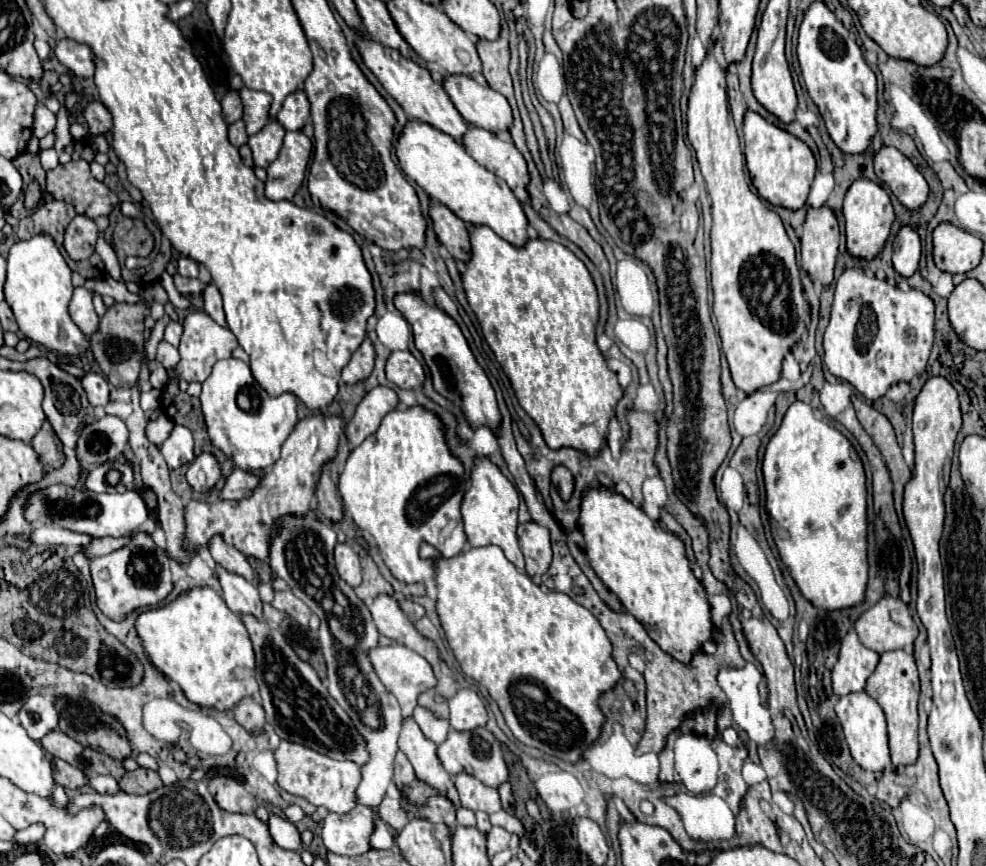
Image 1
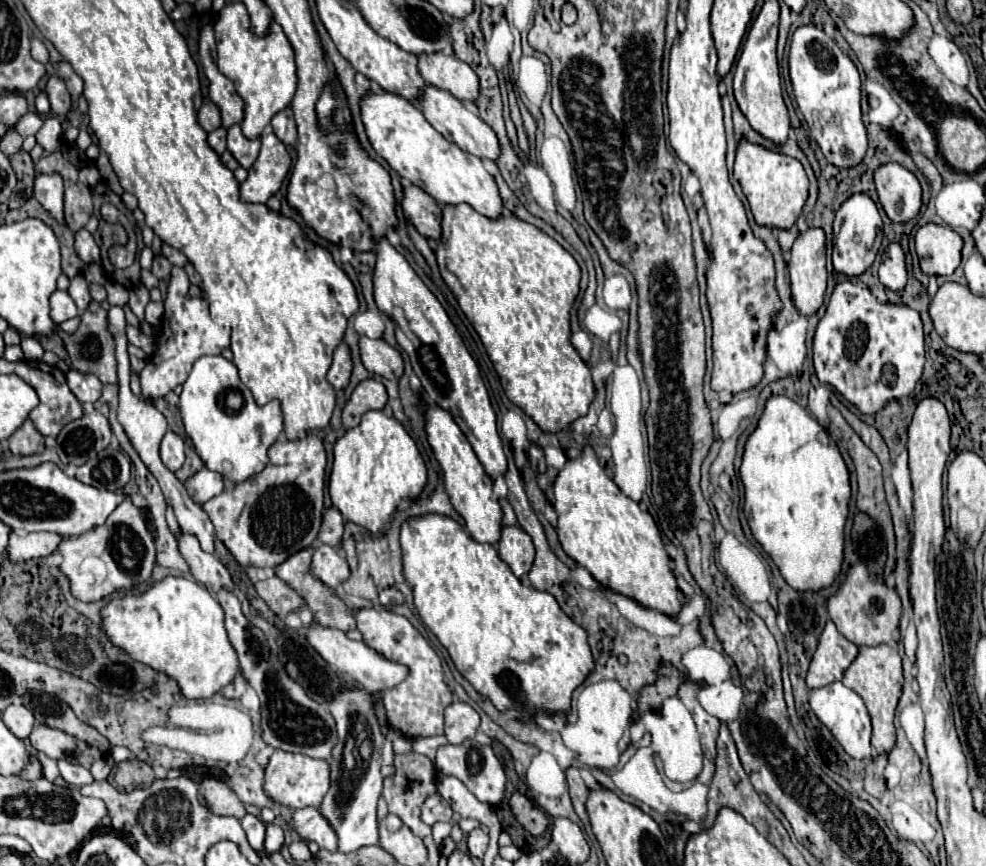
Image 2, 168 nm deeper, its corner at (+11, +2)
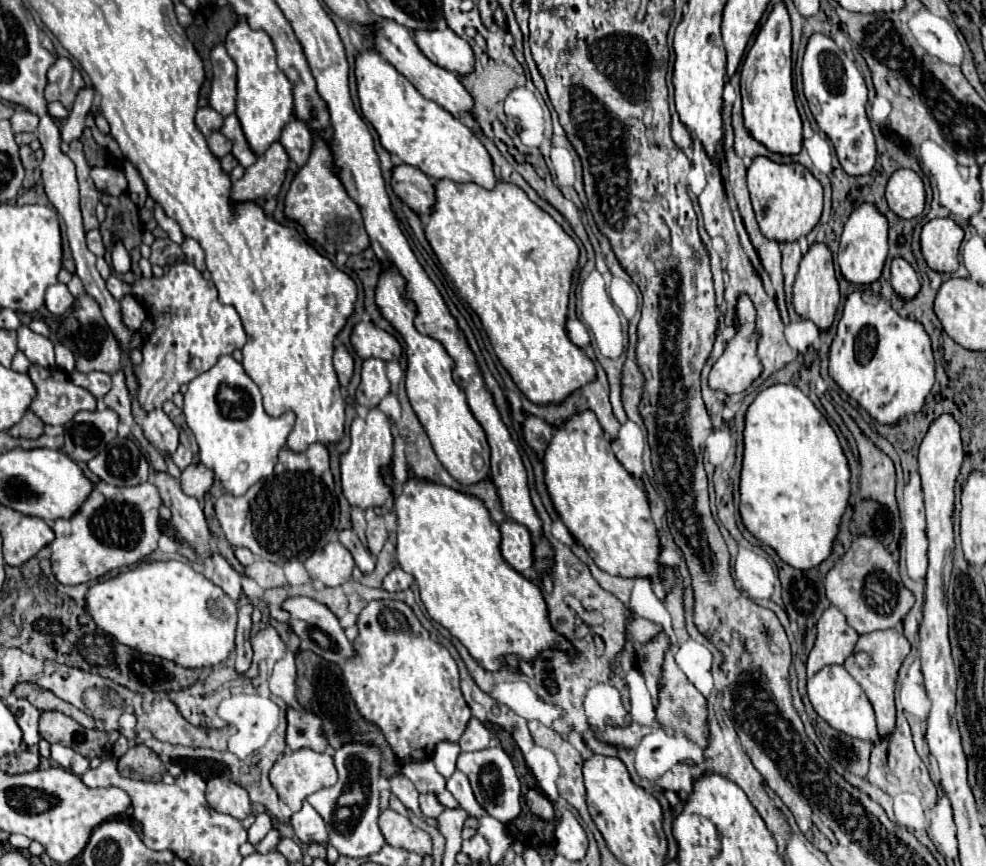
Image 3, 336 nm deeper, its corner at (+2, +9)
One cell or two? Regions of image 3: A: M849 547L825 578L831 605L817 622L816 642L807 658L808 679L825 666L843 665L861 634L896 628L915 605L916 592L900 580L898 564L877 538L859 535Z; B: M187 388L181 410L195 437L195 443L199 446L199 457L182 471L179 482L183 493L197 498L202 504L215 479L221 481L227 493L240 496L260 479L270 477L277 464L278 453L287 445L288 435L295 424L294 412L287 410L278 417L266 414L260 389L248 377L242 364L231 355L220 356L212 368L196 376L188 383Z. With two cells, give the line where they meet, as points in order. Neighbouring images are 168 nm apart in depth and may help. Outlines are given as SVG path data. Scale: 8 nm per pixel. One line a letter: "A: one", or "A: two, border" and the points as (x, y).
A: two, border (831, 605), (843, 615), (847, 623), (859, 635)
B: two, border (197, 460), (206, 465), (214, 473), (215, 478)

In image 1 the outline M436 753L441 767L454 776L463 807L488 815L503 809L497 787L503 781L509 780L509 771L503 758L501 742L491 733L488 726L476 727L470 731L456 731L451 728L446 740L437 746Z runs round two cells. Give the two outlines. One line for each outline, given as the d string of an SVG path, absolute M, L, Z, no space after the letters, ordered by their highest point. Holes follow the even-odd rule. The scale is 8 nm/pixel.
M488 726L476 727L470 731L456 731L451 728L446 740L437 746L436 753L441 767L444 767L444 770L452 776L462 772L469 773L476 779L480 779L482 783L496 788L503 781L509 780L509 771L503 758L501 742L491 733Z
M458 773L454 779L463 807L474 812L481 811L488 815L503 809L498 788L482 783L480 779L476 779L469 773Z

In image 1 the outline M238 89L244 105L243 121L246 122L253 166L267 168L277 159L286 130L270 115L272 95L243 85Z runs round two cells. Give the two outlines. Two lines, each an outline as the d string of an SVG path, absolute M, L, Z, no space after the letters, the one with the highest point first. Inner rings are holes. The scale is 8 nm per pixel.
M243 85L238 89L244 105L243 121L246 122L246 132L248 136L256 135L271 121L275 121L275 116L270 115L273 97L264 91L251 90Z
M275 120L266 125L263 131L249 136L247 145L252 151L253 166L269 167L280 153L285 135L286 130Z

